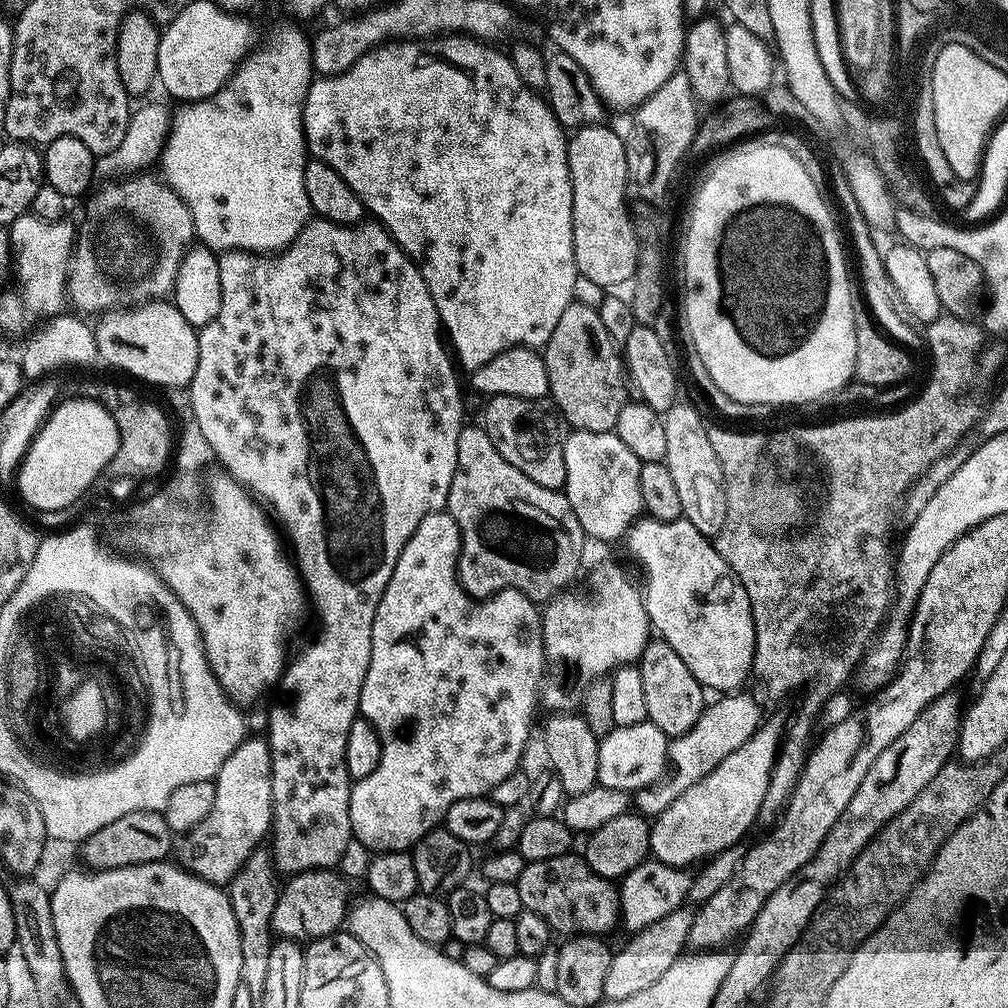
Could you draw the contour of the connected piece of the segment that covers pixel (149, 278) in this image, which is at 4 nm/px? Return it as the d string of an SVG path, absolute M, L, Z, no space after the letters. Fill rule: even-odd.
M136 174L113 183L116 185L96 204L97 210L108 216L101 222L100 229L96 232L92 224L79 229L68 271L68 299L71 307L78 311L103 314L134 308L150 300L165 299L175 289L180 259L194 240L192 215L180 201L180 196L163 179L148 175L152 174Z

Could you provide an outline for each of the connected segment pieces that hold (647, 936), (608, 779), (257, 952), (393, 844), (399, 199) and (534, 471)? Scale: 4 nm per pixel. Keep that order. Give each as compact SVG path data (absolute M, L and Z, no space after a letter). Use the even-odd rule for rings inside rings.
M681 906L670 910L666 918L658 918L658 922L650 922L650 926L640 932L631 933L627 937L629 940L613 951L610 970L606 970L606 978L602 982L604 999L622 1002L622 998L630 998L630 994L639 994L641 990L646 990L646 986L658 982L658 978L662 978L662 974L674 966L677 958L685 955L693 917L693 909Z
M648 719L638 726L613 728L610 734L599 739L598 778L597 785L601 788L613 788L629 794L635 794L641 788L649 788L664 775L668 768L668 742L670 737L662 734L658 726Z
M264 848L256 849L228 885L229 900L234 918L238 923L240 945L242 946L241 983L250 990L253 1004L262 1005L262 994L265 990L267 967L269 966L270 950L274 943L271 931L274 906L279 896L276 871L271 853Z
M445 510L422 518L414 534L410 534L406 546L402 546L402 554L398 554L394 574L390 574L390 582L374 614L370 670L366 670L366 682L362 682L359 715L376 728L382 746L382 758L374 774L366 774L366 778L353 783L350 794L352 835L357 845L360 843L362 847L369 848L369 853L372 854L408 852L427 832L443 825L446 810L450 810L454 802L462 802L464 798L475 796L488 796L492 788L502 782L502 778L510 778L510 774L514 774L521 767L520 759L524 756L524 747L527 746L528 735L532 732L532 707L537 707L542 681L546 676L544 653L540 643L541 613L530 597L513 588L495 592L486 600L473 600L465 594L460 579L456 576L456 564L459 560L460 531L451 514Z
M445 34L423 42L413 39L385 42L358 58L345 72L313 79L304 103L307 151L315 159L326 162L326 166L334 166L334 170L346 178L346 186L358 194L365 209L376 215L373 217L383 224L396 239L396 245L416 264L434 298L434 306L450 344L452 339L455 359L459 367L468 368L469 373L476 372L478 366L486 366L490 358L507 348L543 349L550 334L554 334L554 326L558 326L558 318L562 318L562 310L574 302L574 282L578 275L572 245L572 187L566 130L556 121L547 99L518 78L518 70L514 70L511 59L492 48L495 47L467 34Z
M490 396L483 401L484 403L484 421L482 427L485 434L494 442L498 454L510 462L530 482L538 482L538 486L546 486L557 490L563 489L566 482L566 458L564 457L564 438L565 429L560 429L562 420L551 407L543 408L545 405L539 400L527 400L526 398L514 398L513 396Z

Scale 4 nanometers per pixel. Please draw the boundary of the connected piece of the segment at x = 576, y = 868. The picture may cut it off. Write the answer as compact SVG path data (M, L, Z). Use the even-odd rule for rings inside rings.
M569 854L550 858L549 860L533 860L525 863L522 874L516 879L518 894L522 894L522 902L525 909L538 914L547 922L553 933L565 932L565 937L574 936L598 936L603 937L604 932L611 930L615 924L619 925L622 920L620 906L620 890L613 881L606 879L588 866L587 859L583 855Z

